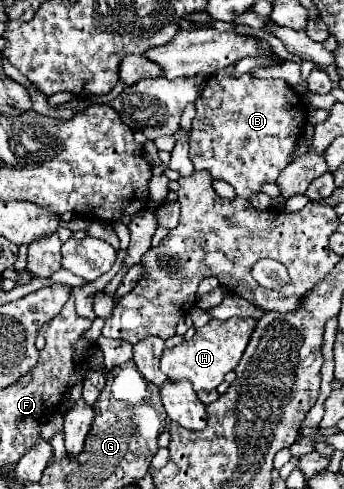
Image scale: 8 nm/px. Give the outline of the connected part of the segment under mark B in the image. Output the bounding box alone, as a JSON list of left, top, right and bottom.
[189,65,307,197]

